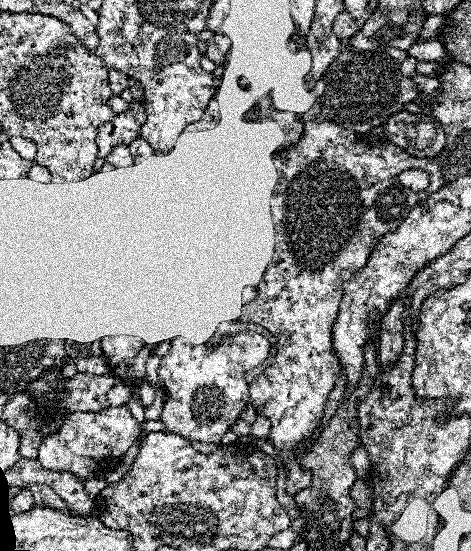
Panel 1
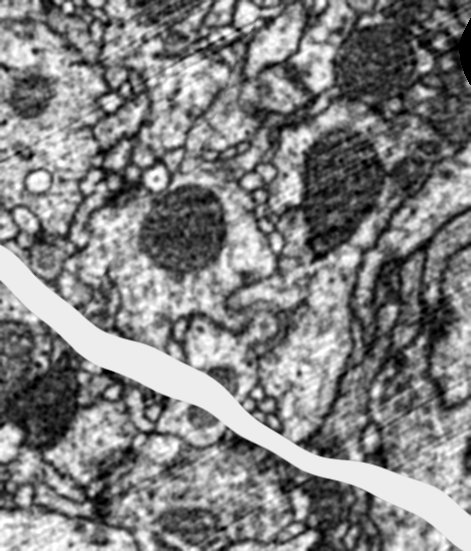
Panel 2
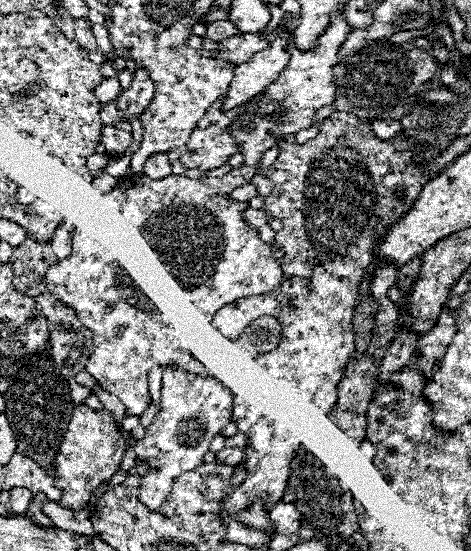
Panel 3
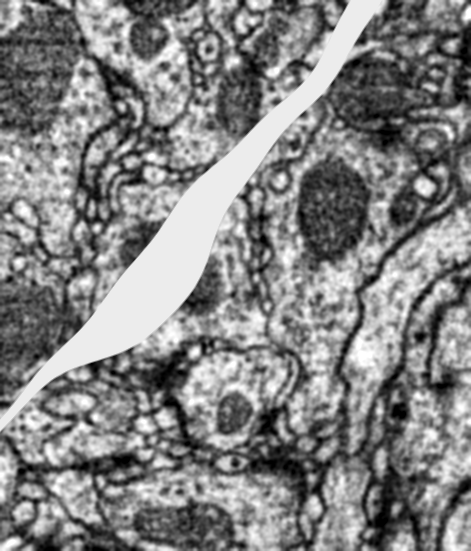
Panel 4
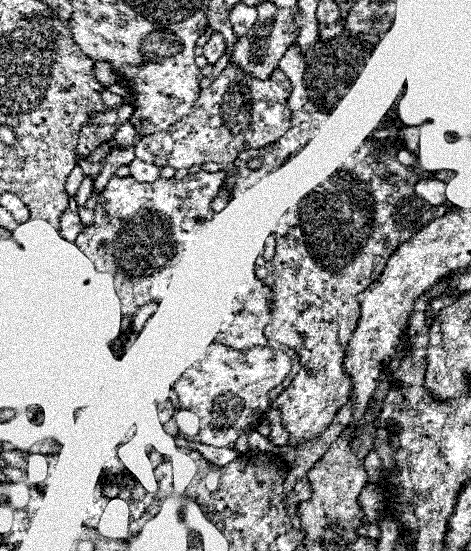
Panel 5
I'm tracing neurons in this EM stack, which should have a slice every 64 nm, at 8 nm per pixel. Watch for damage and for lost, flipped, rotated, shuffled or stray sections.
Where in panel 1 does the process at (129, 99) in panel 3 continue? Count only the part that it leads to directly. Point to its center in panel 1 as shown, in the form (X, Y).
(125, 129)

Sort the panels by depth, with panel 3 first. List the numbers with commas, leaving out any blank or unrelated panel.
3, 2, 1, 5, 4

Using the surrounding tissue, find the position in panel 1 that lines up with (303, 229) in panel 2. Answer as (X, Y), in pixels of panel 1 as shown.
(285, 261)

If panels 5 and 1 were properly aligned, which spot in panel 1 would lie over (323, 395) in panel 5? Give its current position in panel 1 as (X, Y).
(306, 383)

